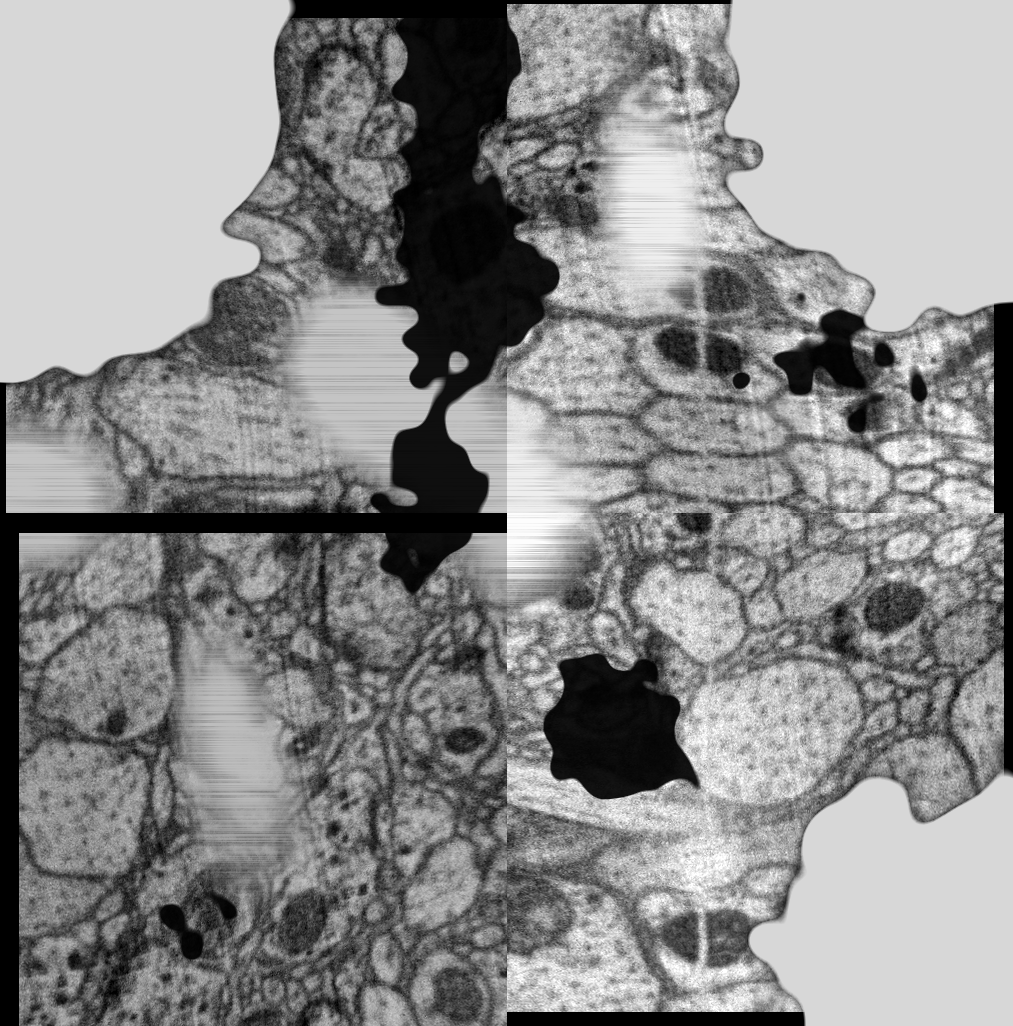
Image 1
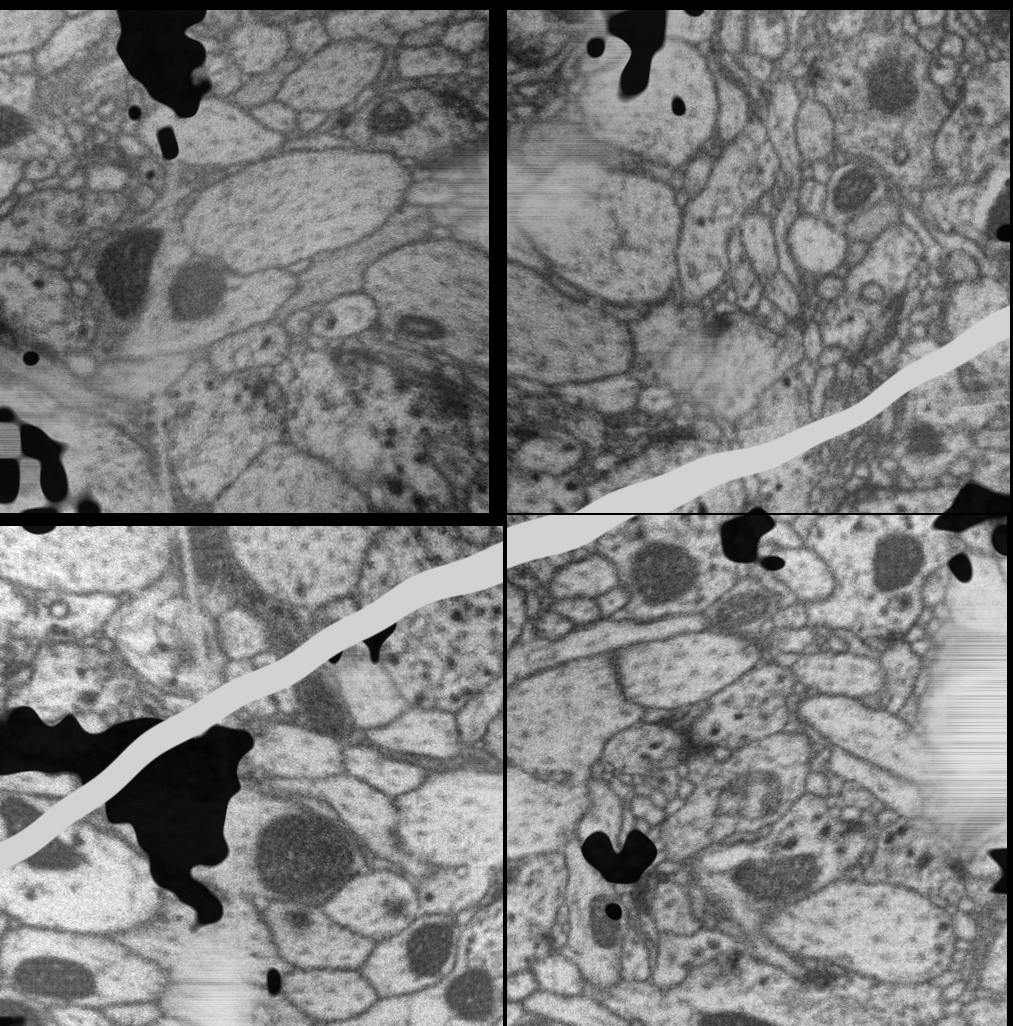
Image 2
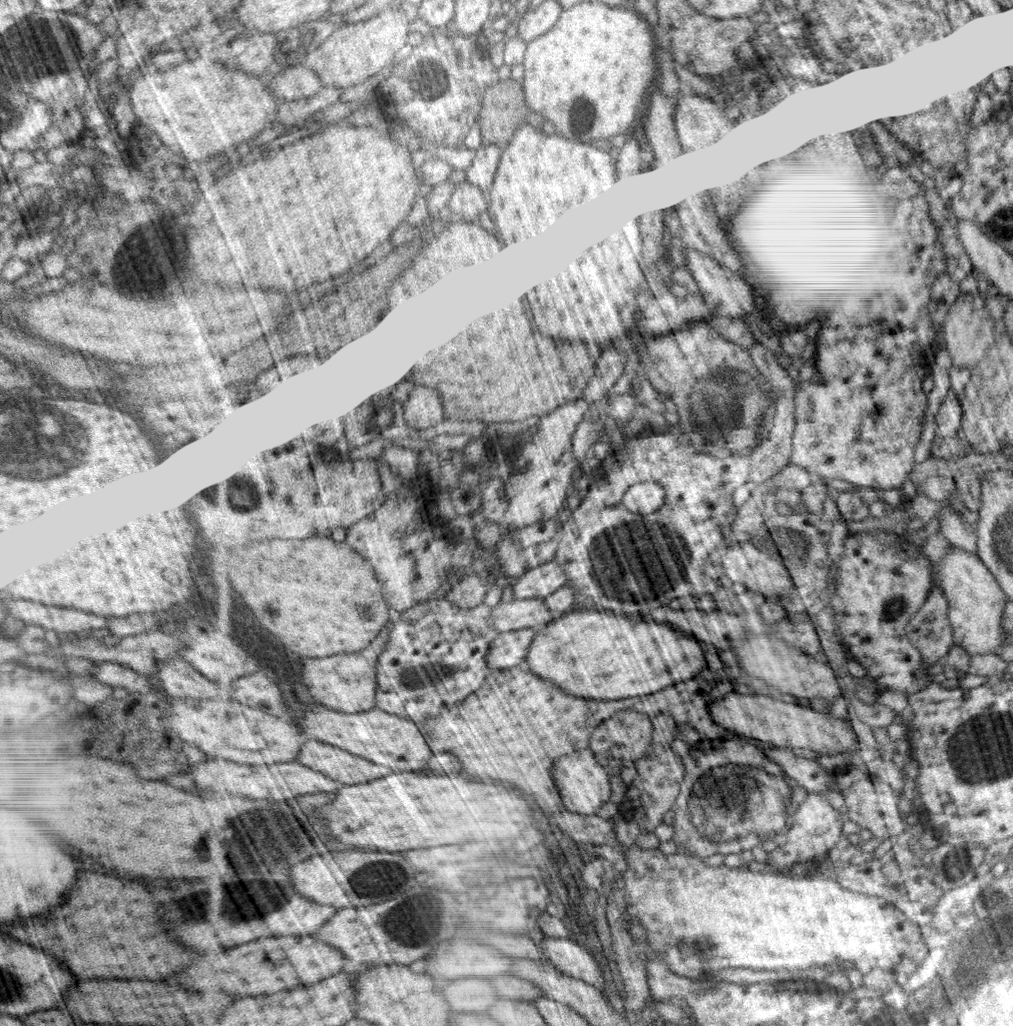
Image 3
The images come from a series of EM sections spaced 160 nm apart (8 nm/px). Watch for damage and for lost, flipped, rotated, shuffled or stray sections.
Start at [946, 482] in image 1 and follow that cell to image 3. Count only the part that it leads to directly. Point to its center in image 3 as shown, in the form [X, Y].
[525, 1025]

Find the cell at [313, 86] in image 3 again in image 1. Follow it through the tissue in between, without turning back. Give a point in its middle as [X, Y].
[761, 608]

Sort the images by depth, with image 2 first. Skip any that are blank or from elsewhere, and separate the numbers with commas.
2, 3, 1

